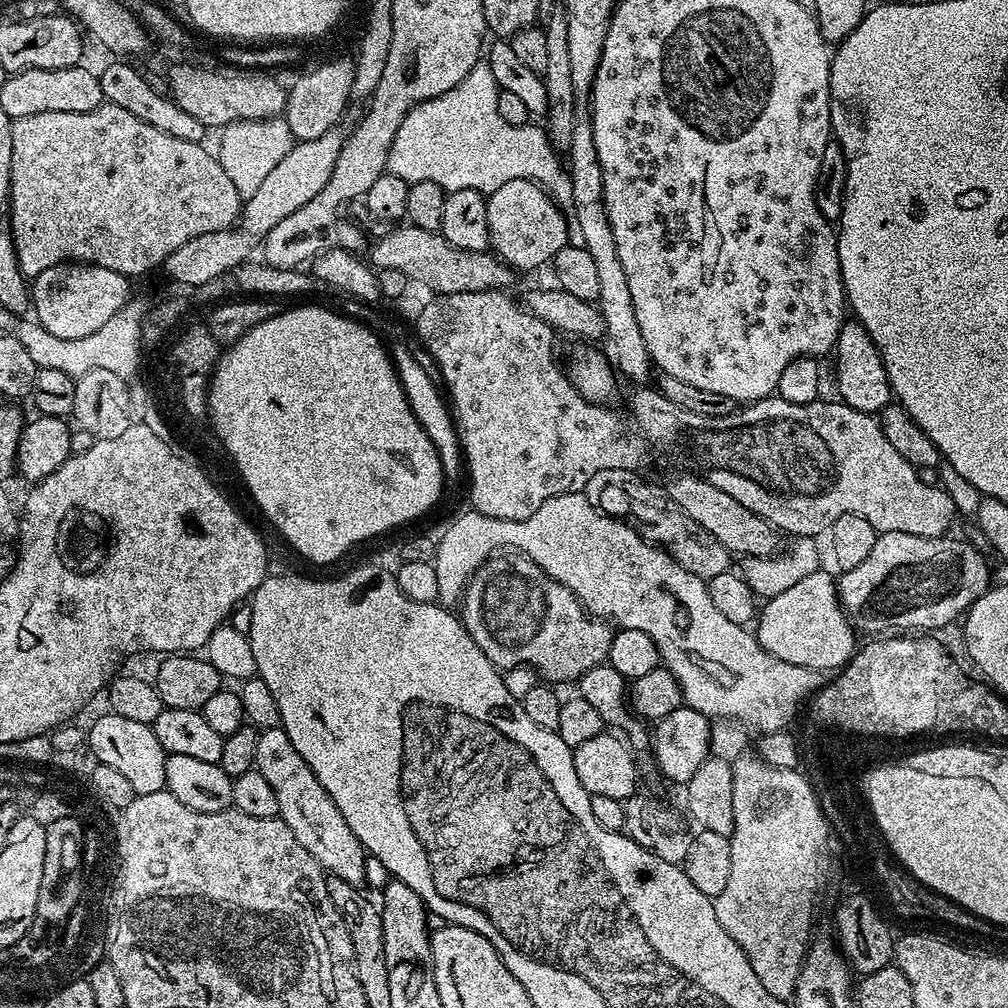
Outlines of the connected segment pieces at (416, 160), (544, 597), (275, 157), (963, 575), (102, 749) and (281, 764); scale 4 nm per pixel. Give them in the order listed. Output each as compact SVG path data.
M481 62L474 66L474 70L470 70L470 74L466 74L466 78L462 78L462 82L458 82L458 86L454 86L454 90L446 90L426 102L414 105L402 118L402 126L398 126L398 134L388 155L388 168L395 176L405 178L460 176L459 188L478 190L485 194L498 190L498 186L514 178L535 180L561 209L571 209L570 176L565 161L556 157L557 149L552 143L552 137L543 127L532 128L531 123L510 126L510 122L502 122L498 115L500 91L490 66L487 62Z
M515 550L493 554L476 569L464 586L458 615L470 638L478 642L482 654L490 658L495 668L507 670L531 666L552 686L560 686L563 680L579 681L586 670L605 663L614 635L613 625L607 619L591 615L565 584L550 578L550 574L546 574L532 559Z
M283 118L237 120L236 123L227 125L219 136L219 162L226 170L230 182L234 182L234 186L244 198L251 196L254 190L258 190L258 186L262 186L266 174L270 174L270 170L274 170L274 166L282 162L282 158L294 143L290 126Z
M881 532L877 535L874 542L874 550L870 550L870 555L859 564L854 566L854 570L843 573L838 580L838 591L840 594L840 605L848 614L848 619L861 633L876 632L872 634L888 634L891 628L900 628L896 630L928 630L924 628L944 628L951 620L959 621L967 613L968 608L980 597L983 592L988 591L990 581L988 581L988 564L984 561L984 556L972 544L967 544L967 539L951 540L951 535L942 536L919 536L918 534L906 534L905 532Z
M118 713L98 718L93 728L88 730L87 747L97 756L95 759L99 763L125 775L130 781L130 786L134 786L136 795L165 791L166 754L151 724L133 722L131 718L122 718Z
M282 727L265 728L258 738L258 754L254 765L270 782L274 795L278 798L279 819L302 842L305 850L324 868L325 873L342 878L342 882L353 886L363 885L363 880L368 876L369 857L364 851L362 842L346 826L346 818L342 818L342 810L334 806L334 798L326 794L322 782L314 778L314 770L306 766L306 758L294 750L286 730Z

